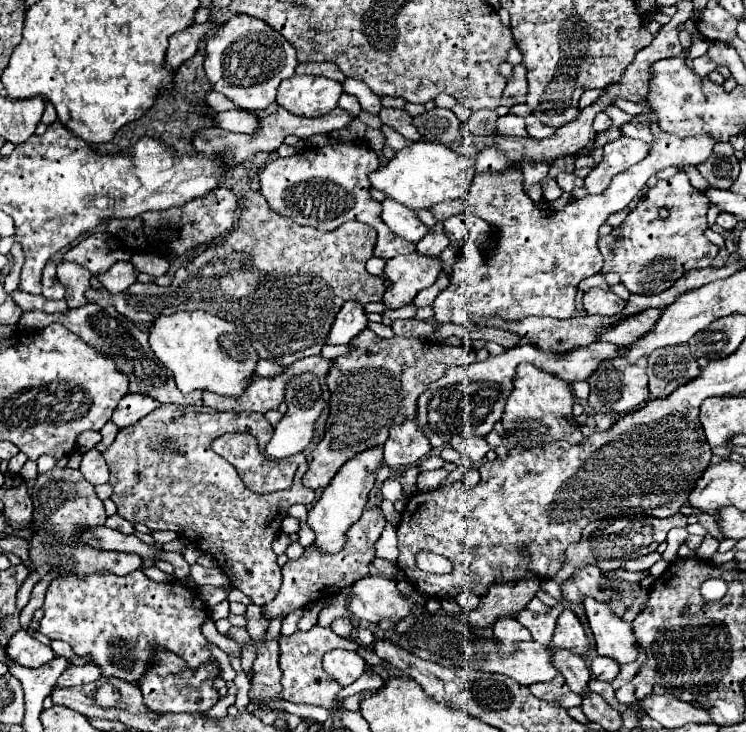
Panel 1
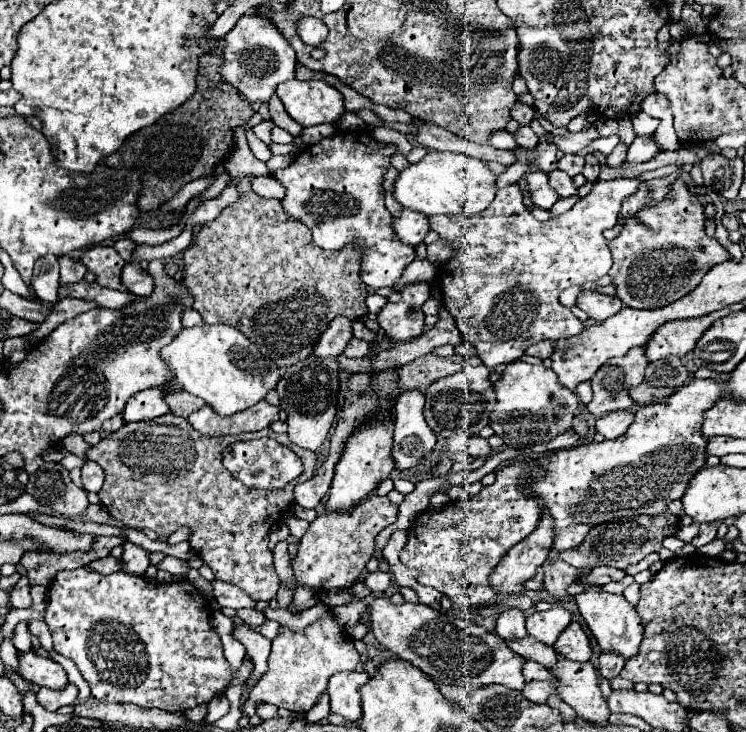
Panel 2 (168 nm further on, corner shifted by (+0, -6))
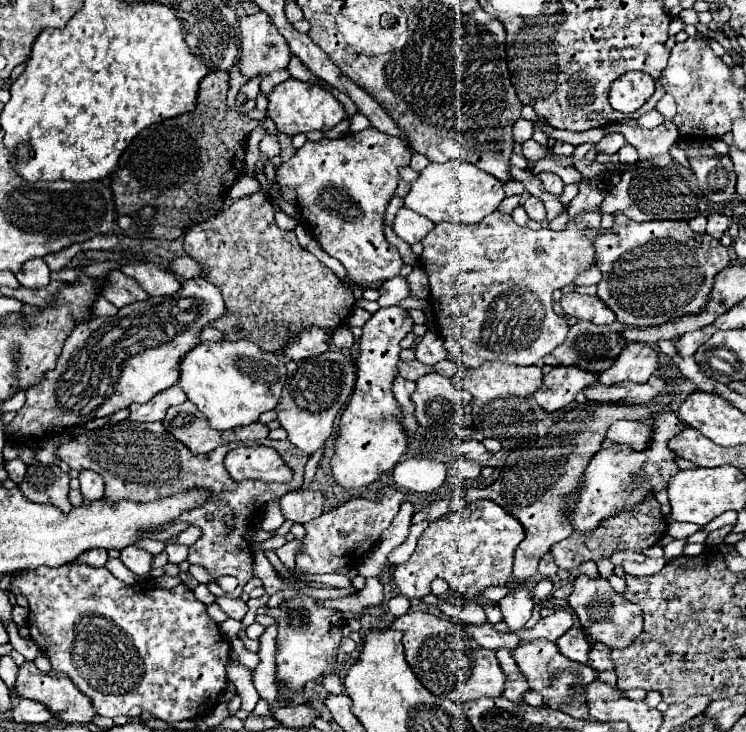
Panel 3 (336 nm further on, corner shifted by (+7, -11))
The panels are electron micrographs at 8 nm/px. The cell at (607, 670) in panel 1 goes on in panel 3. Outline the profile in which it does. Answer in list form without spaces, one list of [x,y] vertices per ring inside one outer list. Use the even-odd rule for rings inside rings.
[[[596,643],[590,651],[590,659],[588,659],[588,665],[594,667],[594,671],[612,671],[614,669],[614,663],[612,663],[612,657],[610,657],[610,649],[602,643]]]

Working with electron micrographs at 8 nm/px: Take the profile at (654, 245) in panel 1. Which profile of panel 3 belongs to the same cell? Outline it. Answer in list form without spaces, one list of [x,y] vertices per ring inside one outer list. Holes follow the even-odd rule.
[[[616,215],[612,229],[598,235],[596,247],[596,267],[602,271],[602,281],[598,283],[598,297],[616,313],[616,321],[628,327],[650,327],[672,321],[682,315],[700,313],[708,301],[712,281],[716,273],[728,267],[728,248],[707,233],[694,233],[688,221],[644,221],[634,223],[626,215]]]

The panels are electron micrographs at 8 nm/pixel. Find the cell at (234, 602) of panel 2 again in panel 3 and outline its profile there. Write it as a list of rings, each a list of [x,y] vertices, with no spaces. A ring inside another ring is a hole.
[[[216,597],[216,603],[220,605],[220,609],[228,615],[228,617],[232,617],[232,619],[238,619],[238,621],[242,621],[242,617],[246,615],[246,611],[248,611],[248,607],[246,607],[246,603],[242,601],[242,599],[230,599],[230,597]]]

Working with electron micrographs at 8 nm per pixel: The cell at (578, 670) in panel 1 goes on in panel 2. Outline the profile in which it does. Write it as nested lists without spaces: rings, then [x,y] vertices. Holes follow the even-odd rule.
[[[527,636],[527,638],[513,638],[513,640],[505,640],[507,646],[511,650],[515,650],[515,654],[527,658],[527,660],[535,660],[535,662],[543,662],[543,666],[551,668],[553,662],[557,662],[557,654],[553,652],[553,648],[549,646],[543,646],[539,640],[535,640],[533,636]]]

